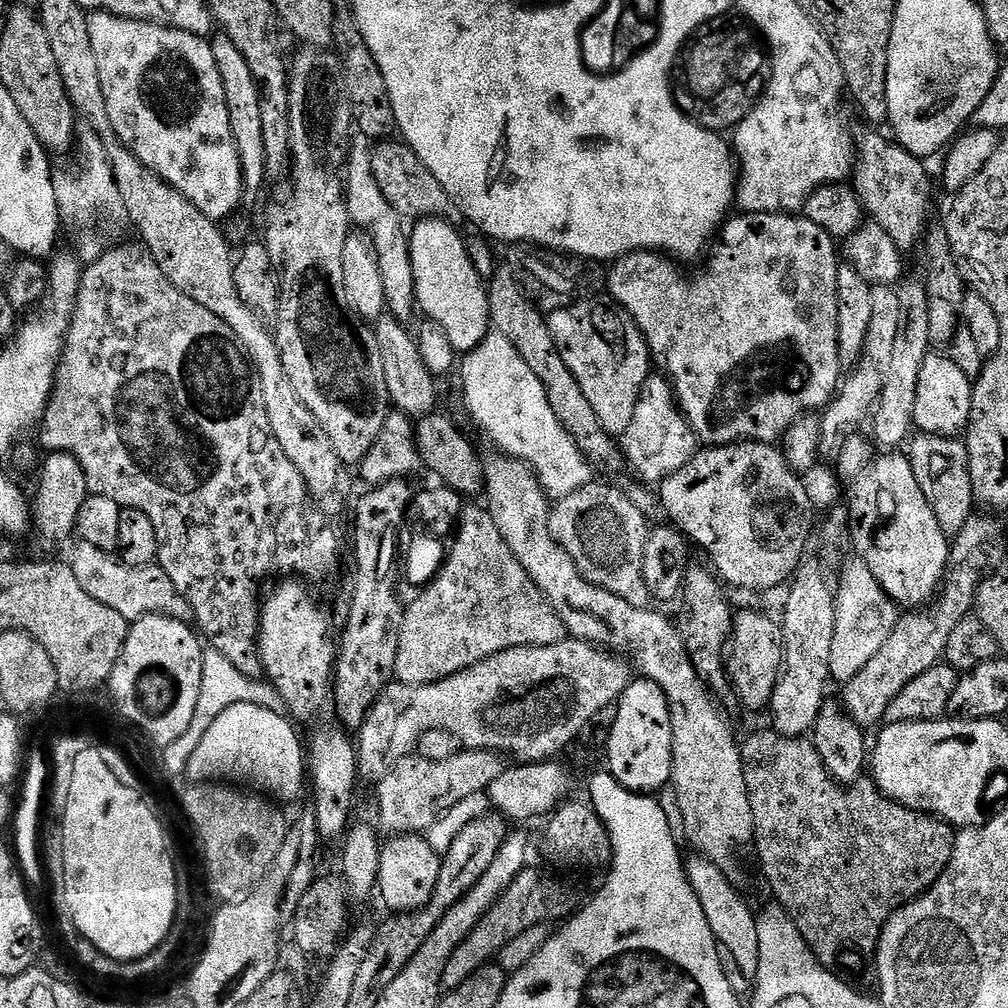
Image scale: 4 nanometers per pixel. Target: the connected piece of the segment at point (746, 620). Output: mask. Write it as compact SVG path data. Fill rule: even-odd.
M744 612L735 617L730 643L726 648L726 676L736 687L736 696L752 712L769 707L777 680L782 676L784 651L777 625L756 612Z

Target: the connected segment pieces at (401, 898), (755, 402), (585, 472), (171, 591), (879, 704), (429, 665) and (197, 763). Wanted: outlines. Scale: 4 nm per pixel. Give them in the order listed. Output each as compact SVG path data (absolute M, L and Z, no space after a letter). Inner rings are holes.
M420 834L397 835L389 839L380 849L380 869L377 874L378 896L384 899L384 904L392 914L417 912L430 902L438 882L441 857L429 846L427 839Z
M736 214L720 230L714 247L703 261L704 269L692 281L680 280L679 274L676 273L677 265L671 259L646 252L623 257L611 265L612 272L610 268L606 276L606 292L607 295L612 295L611 303L623 309L636 329L644 335L655 367L657 364L661 368L659 371L671 383L679 411L685 417L688 415L693 428L691 431L701 441L704 439L705 445L727 446L741 442L772 444L779 441L801 417L819 413L837 395L838 385L842 380L842 361L838 346L838 265L836 266L835 247L837 248L837 245L828 233L814 226L814 222L792 214Z
M491 331L486 339L474 351L465 355L462 366L462 390L465 394L464 402L467 415L492 414L482 420L484 428L481 433L487 438L494 436L496 440L508 442L514 430L506 424L506 412L502 406L512 406L516 414L516 432L520 428L520 444L516 434L516 446L506 446L506 450L516 450L513 459L527 464L533 471L544 491L545 497L552 502L559 502L587 488L593 483L593 467L579 449L575 439L567 430L563 422L557 418L552 406L549 404L547 390L543 382L534 375L526 361L512 343L496 331ZM510 434L510 438L508 438Z
M83 542L77 545L70 557L74 578L78 578L82 590L86 590L90 598L102 602L102 606L110 606L110 610L122 614L122 618L129 622L138 621L143 616L169 616L182 621L189 619L190 609L184 593L176 589L168 575L158 566L132 568L113 553L103 552Z
M976 518L971 521L969 527L958 533L948 553L948 568L944 572L938 595L931 601L930 607L924 610L929 612L921 611L911 615L914 617L906 619L897 628L893 627L882 650L878 650L878 654L870 658L866 666L862 666L862 670L853 680L843 685L843 707L852 723L864 730L872 727L875 729L884 720L894 698L898 698L898 694L906 690L909 682L918 678L918 674L941 663L946 646L950 642L950 634L954 634L956 627L969 619L968 611L973 611L976 591L979 590L980 584L989 573L999 569L996 567L1003 560L1004 536L996 529L994 521L982 522Z
M465 507L458 520L457 534L458 538L449 547L440 572L409 608L407 605L403 613L394 673L395 679L402 683L437 683L448 676L473 668L475 664L481 664L499 652L509 652L512 648L545 648L565 639L566 625L560 613L528 579L528 572L502 538L488 511L483 507Z
M253 704L230 706L230 710L222 710L212 717L210 730L202 734L202 742L198 742L198 750L190 754L187 779L190 778L189 781L198 784L227 782L232 786L243 786L276 802L296 800L300 796L300 791L303 788L305 791L306 788L306 748L302 740L300 744L292 727L294 727L293 721L280 712L271 712L268 708Z

